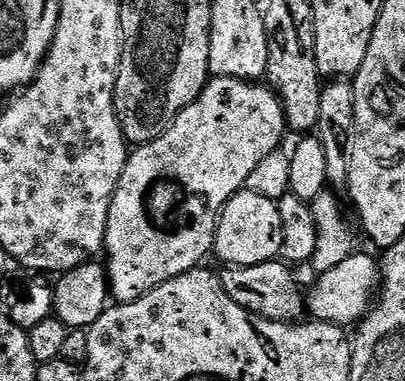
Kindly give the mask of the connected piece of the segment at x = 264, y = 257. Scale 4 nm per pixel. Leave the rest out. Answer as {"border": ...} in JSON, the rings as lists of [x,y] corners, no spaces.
{"border":[[[241,191],[230,198],[220,210],[220,216],[216,219],[216,243],[214,246],[215,256],[224,260],[225,266],[229,265],[257,265],[274,261],[280,257],[282,247],[282,219],[278,219],[278,207],[276,201],[264,198],[260,194],[249,191]]]}

